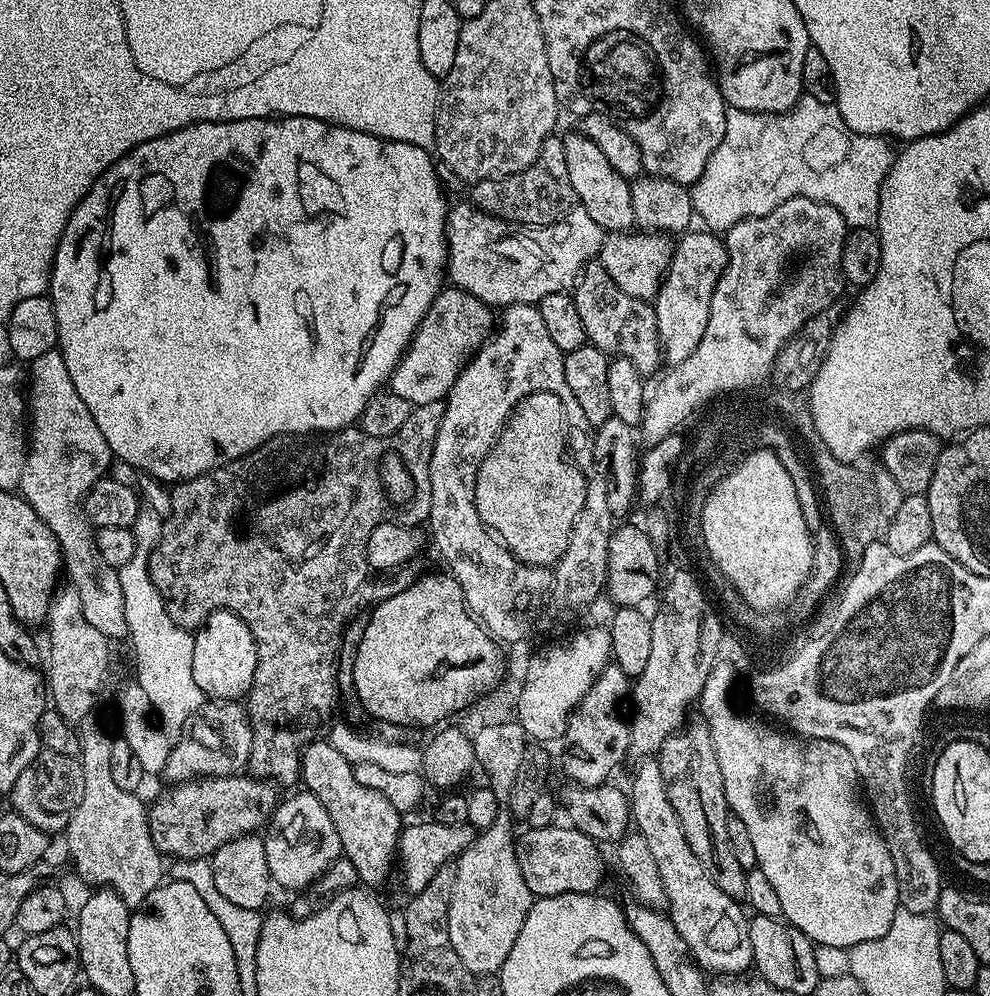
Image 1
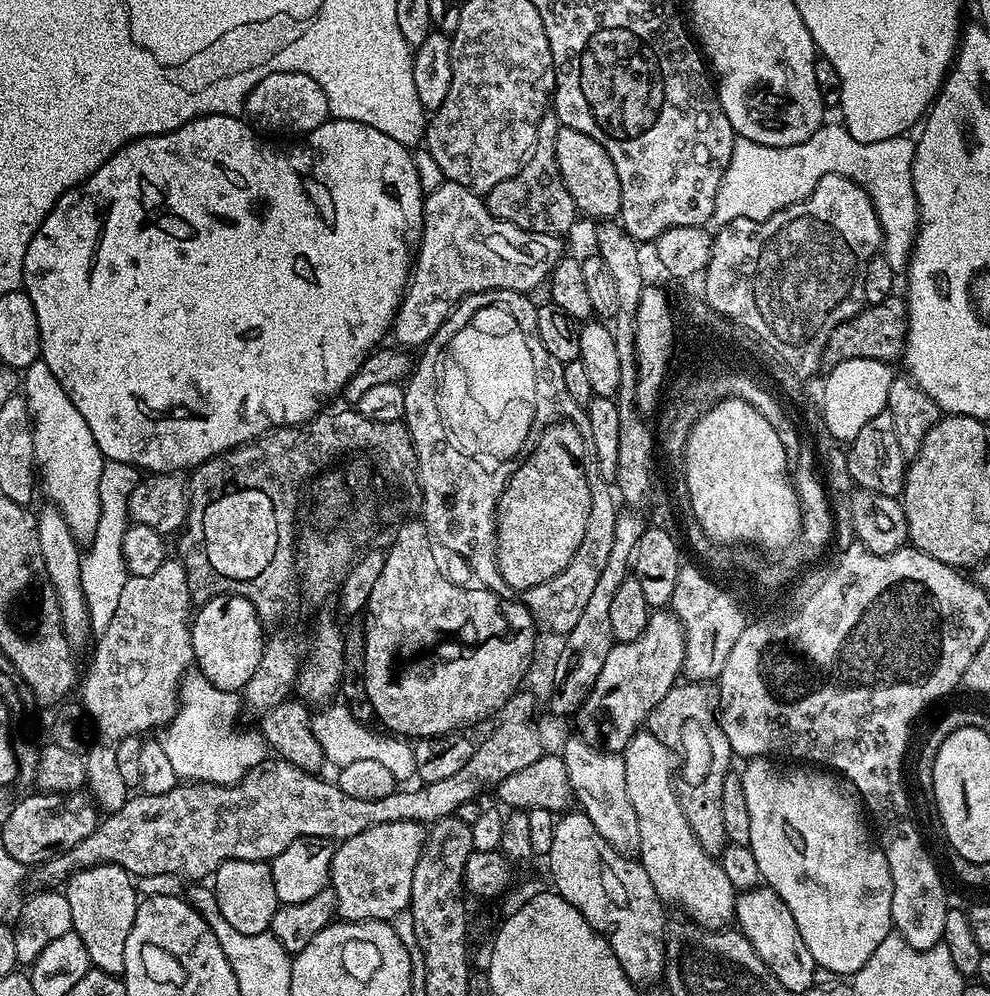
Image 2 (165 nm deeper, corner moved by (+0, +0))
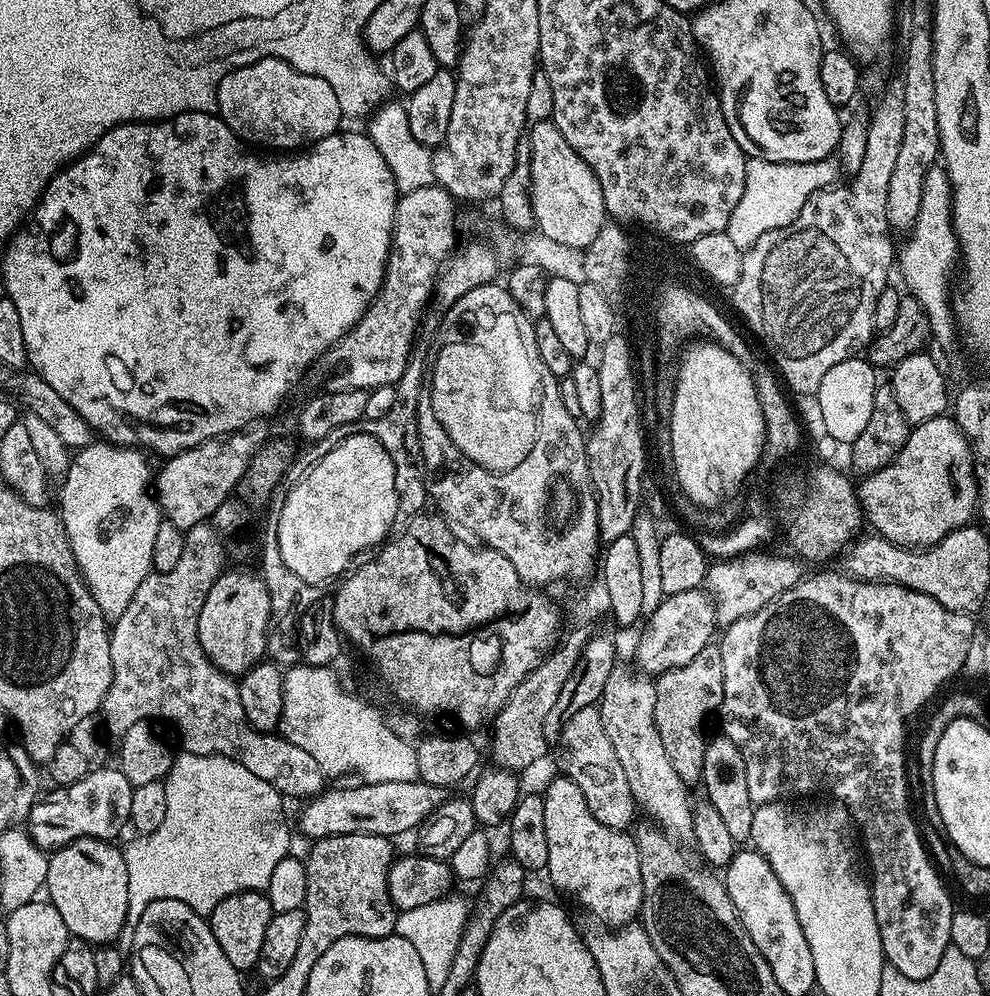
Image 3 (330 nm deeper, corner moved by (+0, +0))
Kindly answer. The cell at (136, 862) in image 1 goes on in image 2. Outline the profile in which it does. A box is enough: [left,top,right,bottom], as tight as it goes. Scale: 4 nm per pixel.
[82,558,194,813]

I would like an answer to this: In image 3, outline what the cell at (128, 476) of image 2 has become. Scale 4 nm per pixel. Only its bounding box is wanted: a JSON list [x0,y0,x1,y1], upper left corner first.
[58,440,164,622]

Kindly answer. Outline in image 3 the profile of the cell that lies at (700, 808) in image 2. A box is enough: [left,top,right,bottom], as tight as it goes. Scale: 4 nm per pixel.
[654,643,724,786]

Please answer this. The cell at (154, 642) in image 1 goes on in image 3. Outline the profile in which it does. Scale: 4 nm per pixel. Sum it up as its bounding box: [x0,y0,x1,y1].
[118,751,292,950]

